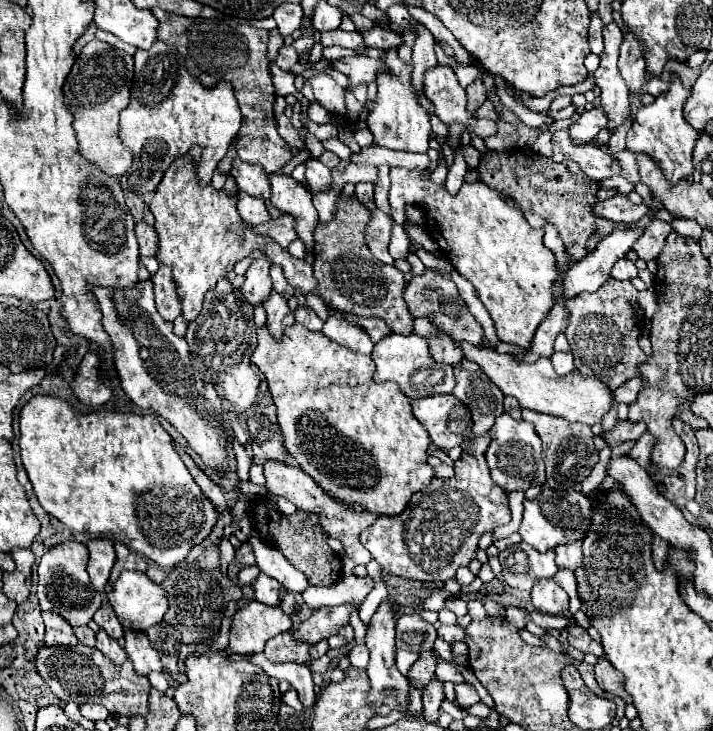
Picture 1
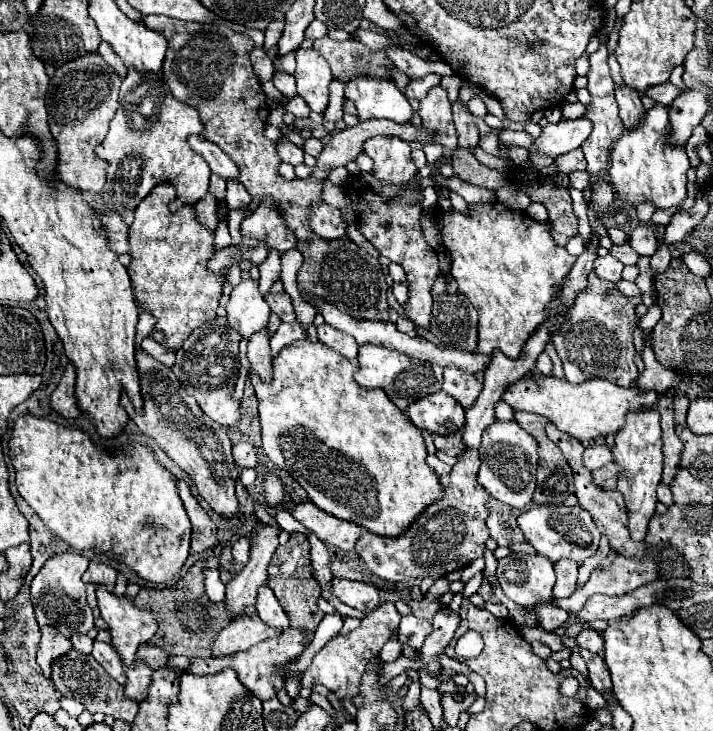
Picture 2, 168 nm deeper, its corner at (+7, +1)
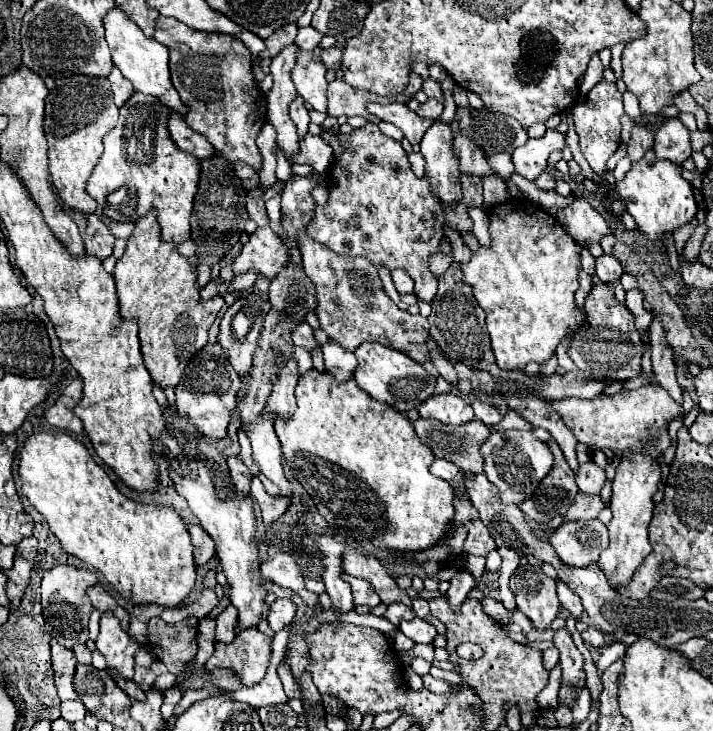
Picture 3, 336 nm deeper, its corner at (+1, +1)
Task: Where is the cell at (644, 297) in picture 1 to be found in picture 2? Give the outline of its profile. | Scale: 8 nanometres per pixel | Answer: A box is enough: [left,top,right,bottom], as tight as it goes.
[641,305,661,331]

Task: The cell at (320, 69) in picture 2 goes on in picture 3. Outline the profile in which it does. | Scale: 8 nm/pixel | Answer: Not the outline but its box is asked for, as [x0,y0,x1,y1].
[291,51,327,113]

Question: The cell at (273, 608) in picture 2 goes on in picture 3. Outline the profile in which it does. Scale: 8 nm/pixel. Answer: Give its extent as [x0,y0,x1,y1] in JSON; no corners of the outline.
[267,599,295,633]

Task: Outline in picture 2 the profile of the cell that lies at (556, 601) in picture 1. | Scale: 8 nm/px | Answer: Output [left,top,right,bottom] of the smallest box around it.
[535,601,569,633]

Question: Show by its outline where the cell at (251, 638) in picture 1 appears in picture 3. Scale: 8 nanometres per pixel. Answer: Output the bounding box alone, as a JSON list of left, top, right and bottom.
[205,629,271,687]

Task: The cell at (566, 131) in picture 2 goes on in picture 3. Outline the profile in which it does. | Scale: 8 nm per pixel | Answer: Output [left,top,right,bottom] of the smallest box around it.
[511,129,567,181]

